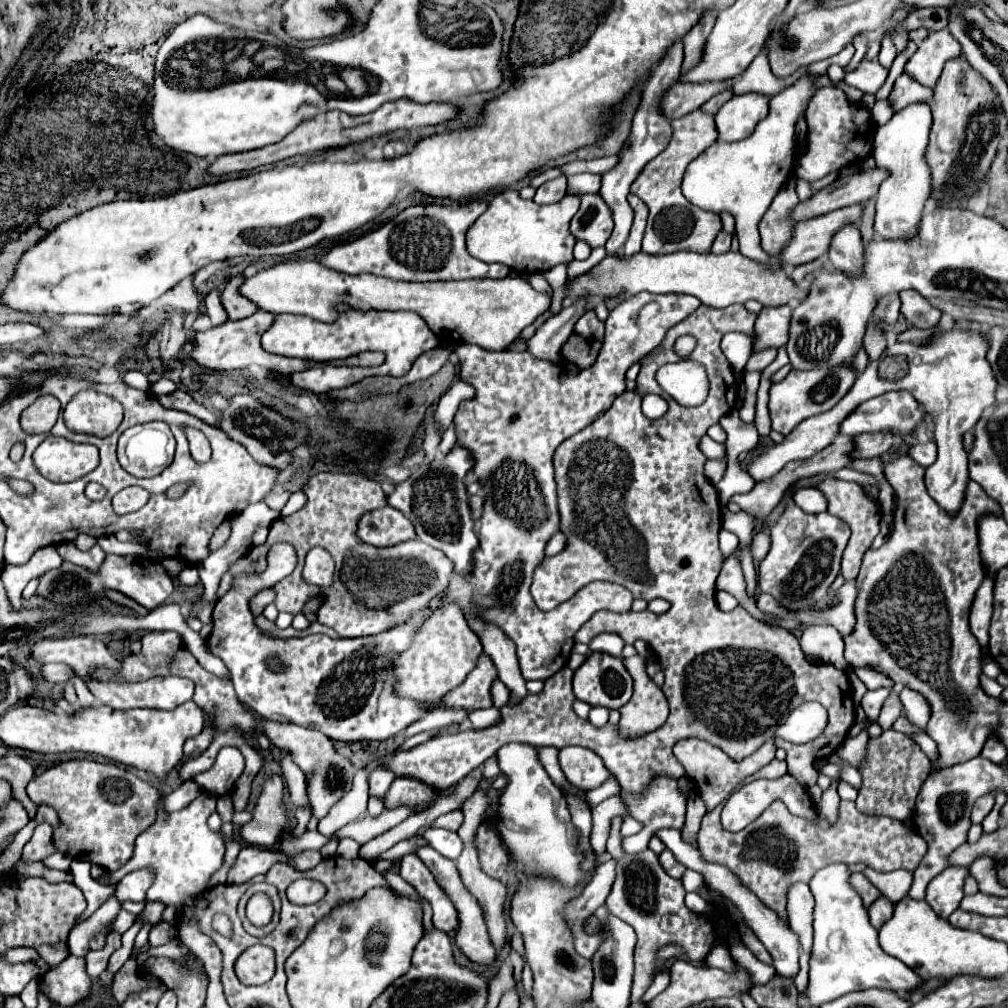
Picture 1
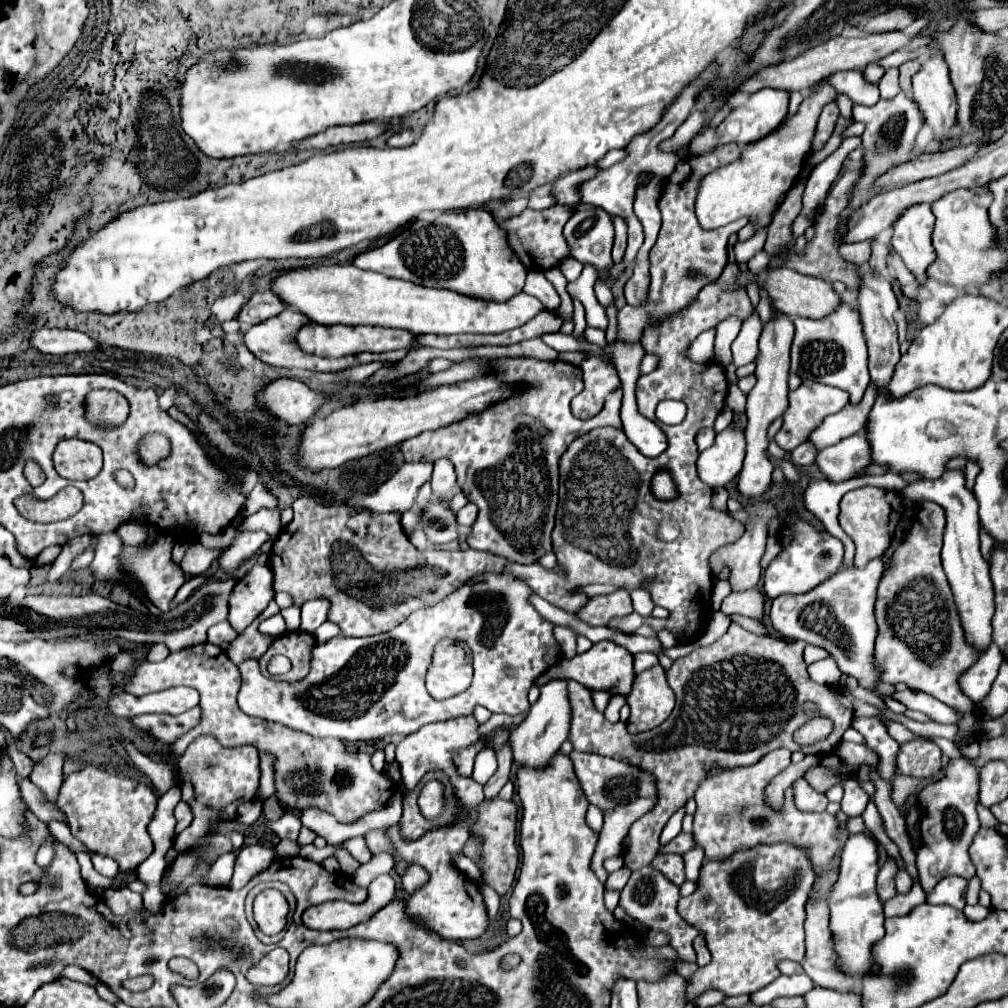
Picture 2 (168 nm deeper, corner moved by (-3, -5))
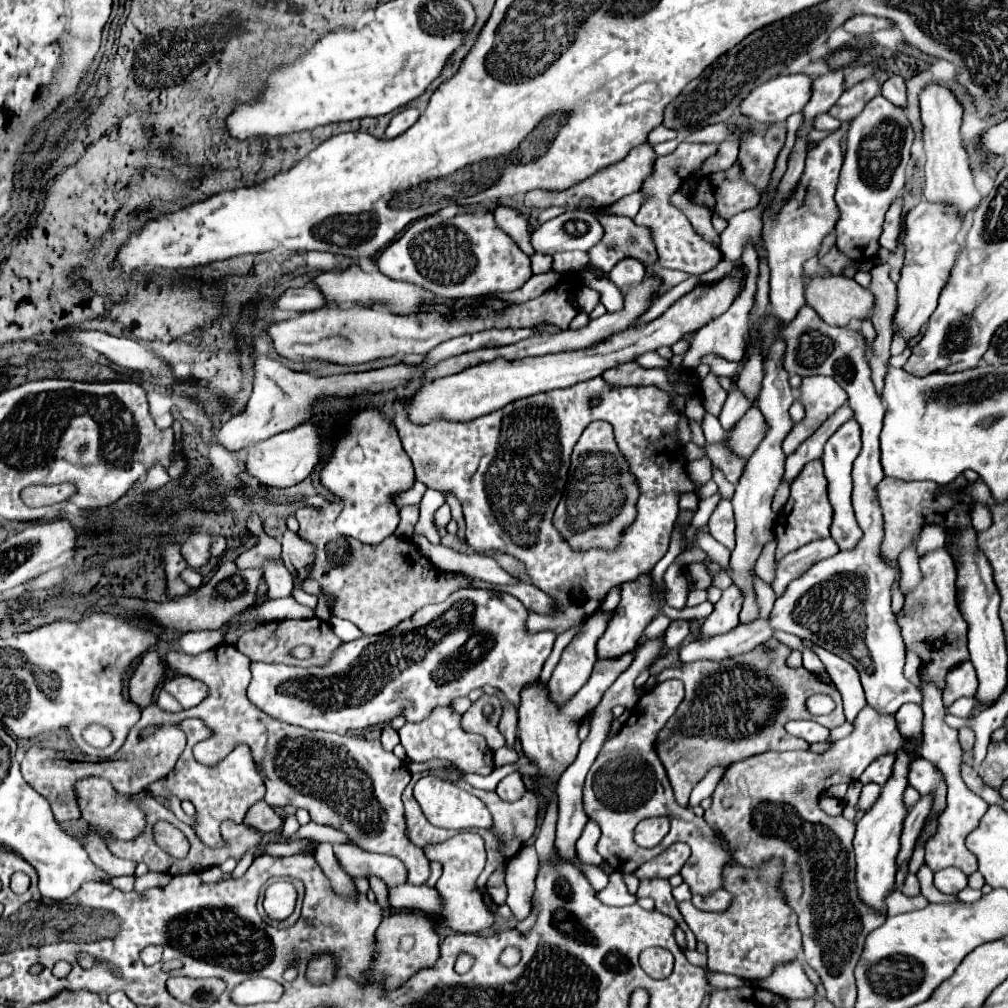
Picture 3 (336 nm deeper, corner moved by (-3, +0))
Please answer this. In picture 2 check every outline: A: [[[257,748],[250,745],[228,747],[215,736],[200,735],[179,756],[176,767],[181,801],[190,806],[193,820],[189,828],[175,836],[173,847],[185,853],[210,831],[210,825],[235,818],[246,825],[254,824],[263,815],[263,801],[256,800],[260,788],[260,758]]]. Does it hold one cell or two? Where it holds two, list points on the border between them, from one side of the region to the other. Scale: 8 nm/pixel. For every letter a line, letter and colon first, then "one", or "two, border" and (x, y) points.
A: two, border (255, 800), (243, 802), (237, 808), (235, 818)

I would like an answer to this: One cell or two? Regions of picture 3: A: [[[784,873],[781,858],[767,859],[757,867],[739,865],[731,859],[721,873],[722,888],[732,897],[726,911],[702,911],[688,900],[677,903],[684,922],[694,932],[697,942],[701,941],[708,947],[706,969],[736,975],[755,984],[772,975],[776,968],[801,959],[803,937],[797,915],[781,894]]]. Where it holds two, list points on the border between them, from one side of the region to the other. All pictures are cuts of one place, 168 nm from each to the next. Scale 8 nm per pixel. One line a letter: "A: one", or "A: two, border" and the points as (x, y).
A: one

